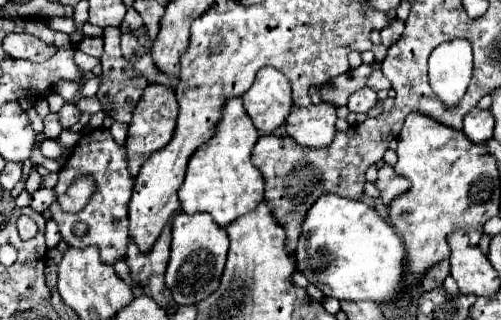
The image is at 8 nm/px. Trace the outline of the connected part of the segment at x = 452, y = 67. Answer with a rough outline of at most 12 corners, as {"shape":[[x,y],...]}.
{"shape":[[466,39],[440,43],[428,77],[442,103],[454,107],[472,77]]}

